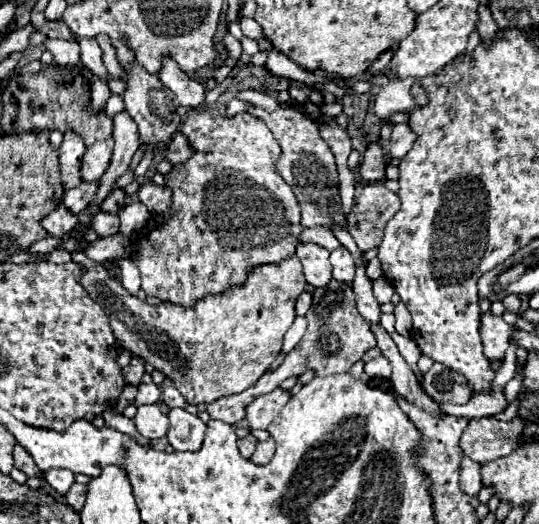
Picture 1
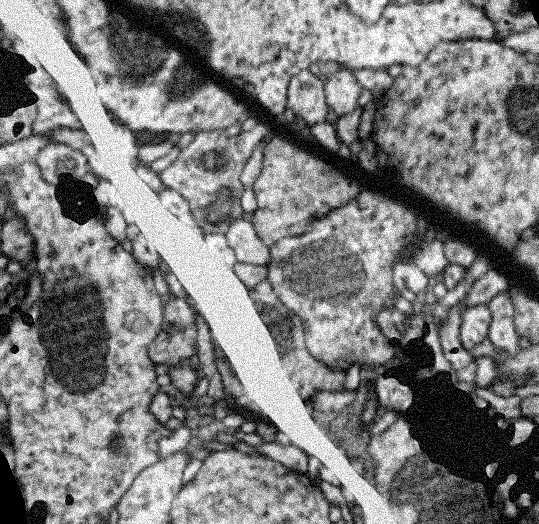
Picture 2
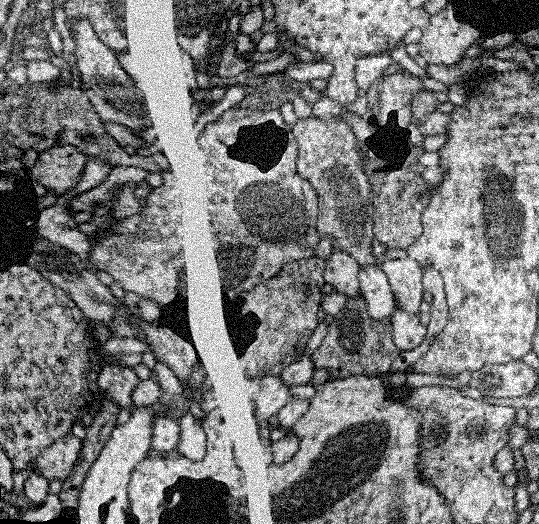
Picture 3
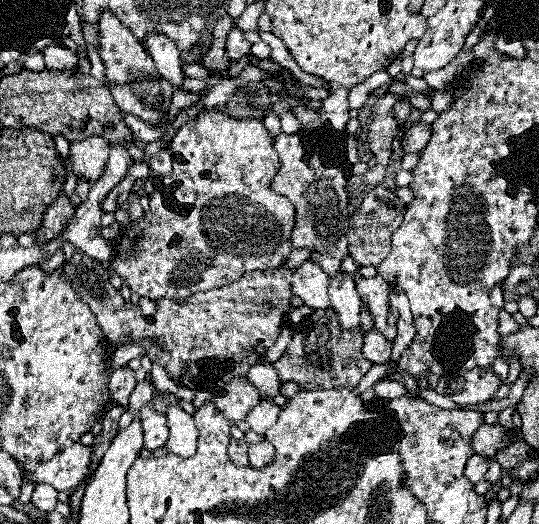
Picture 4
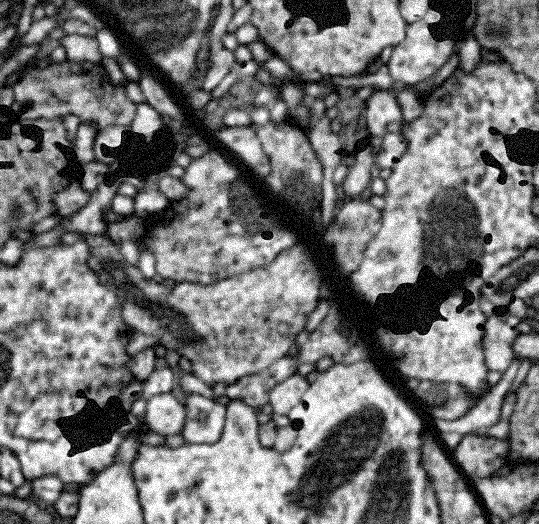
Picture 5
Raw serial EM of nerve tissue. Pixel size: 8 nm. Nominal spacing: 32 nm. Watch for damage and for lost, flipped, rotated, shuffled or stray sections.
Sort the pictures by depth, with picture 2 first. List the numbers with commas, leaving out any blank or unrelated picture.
2, 1, 5, 4, 3

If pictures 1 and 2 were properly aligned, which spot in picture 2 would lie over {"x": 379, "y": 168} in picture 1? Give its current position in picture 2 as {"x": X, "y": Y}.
{"x": 177, "y": 380}

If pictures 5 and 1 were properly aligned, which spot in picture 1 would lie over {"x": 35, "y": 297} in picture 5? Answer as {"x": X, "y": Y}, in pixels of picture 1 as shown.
{"x": 26, "y": 308}

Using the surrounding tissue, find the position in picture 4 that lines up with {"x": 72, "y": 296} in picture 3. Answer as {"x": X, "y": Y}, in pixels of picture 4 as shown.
{"x": 94, "y": 312}

